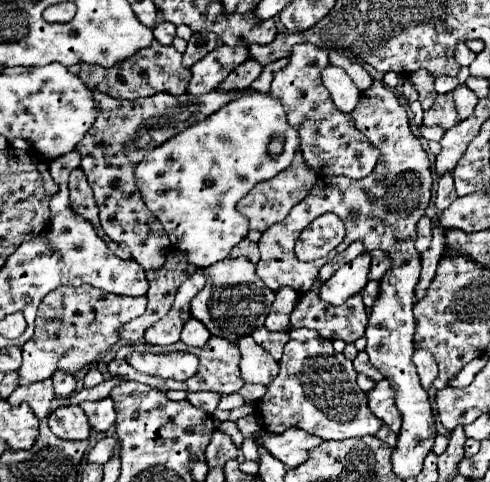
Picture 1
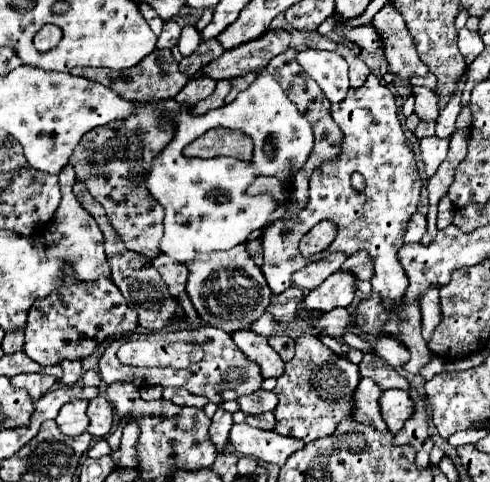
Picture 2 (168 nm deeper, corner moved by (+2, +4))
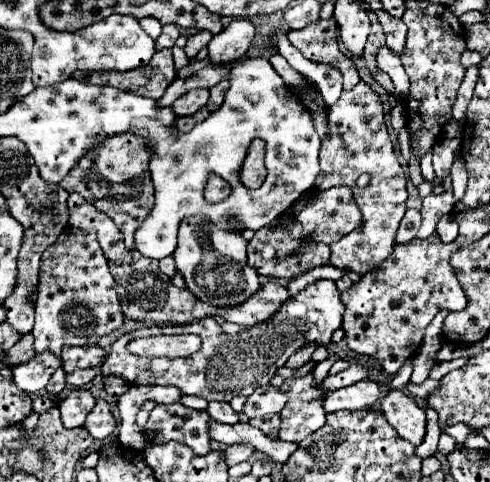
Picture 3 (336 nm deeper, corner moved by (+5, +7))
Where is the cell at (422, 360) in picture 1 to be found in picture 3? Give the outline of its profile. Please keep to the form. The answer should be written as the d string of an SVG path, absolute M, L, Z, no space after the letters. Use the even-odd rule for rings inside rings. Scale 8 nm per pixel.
M431 235L427 239L411 239L409 243L397 243L393 253L379 267L363 275L351 289L347 289L341 295L341 299L345 303L343 331L345 331L349 349L355 353L375 357L383 365L383 369L387 369L387 373L397 373L405 365L405 361L413 359L415 353L419 351L423 331L431 323L431 319L437 315L437 311L441 309L459 311L467 303L465 293L459 287L455 271L449 263L455 251L459 251L457 241L443 243L439 235Z

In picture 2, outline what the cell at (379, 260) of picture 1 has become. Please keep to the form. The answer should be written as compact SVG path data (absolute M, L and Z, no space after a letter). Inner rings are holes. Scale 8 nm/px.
M360 250L360 252L352 254L352 256L348 256L340 270L342 270L342 272L350 272L350 274L354 274L358 280L370 280L370 278L372 278L374 264L372 264L370 254L364 252L364 250Z

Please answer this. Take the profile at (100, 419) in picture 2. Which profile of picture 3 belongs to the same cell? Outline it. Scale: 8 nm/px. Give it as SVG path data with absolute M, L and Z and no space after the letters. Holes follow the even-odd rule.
M99 399L93 411L87 415L85 429L91 433L93 439L107 439L115 433L115 419L111 415L109 403L105 399Z

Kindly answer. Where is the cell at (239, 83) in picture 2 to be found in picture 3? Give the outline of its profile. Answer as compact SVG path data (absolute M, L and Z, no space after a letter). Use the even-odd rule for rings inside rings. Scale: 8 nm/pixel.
M223 79L221 83L217 83L215 87L211 87L209 89L209 93L211 93L211 97L209 97L209 103L207 103L207 107L211 109L211 111L215 111L221 103L223 103L223 99L225 99L225 93L227 93L227 89L229 89L229 79Z

